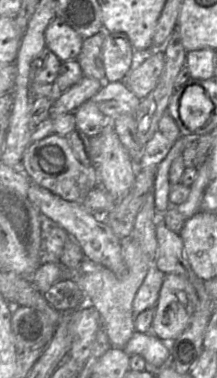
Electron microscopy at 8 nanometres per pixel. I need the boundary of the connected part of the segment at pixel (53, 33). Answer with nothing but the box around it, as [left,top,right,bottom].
[45,16,84,62]

